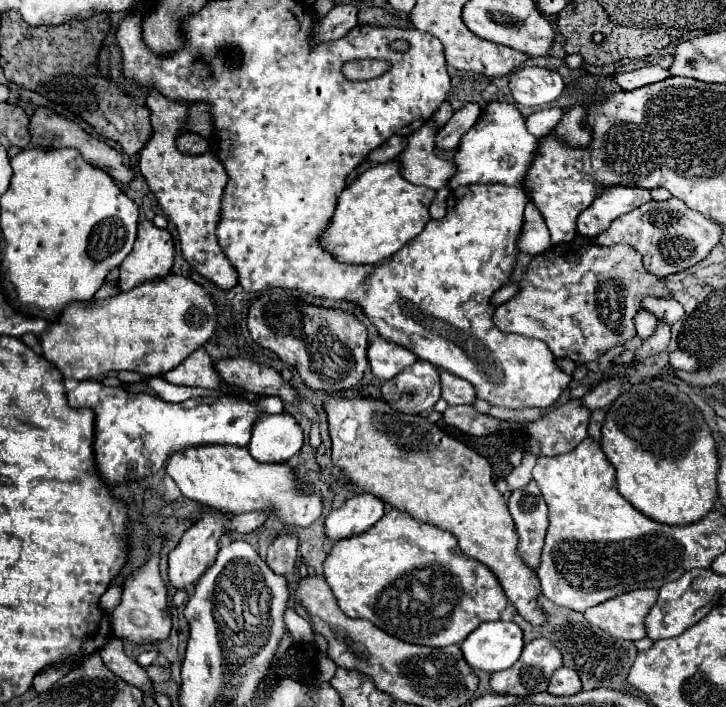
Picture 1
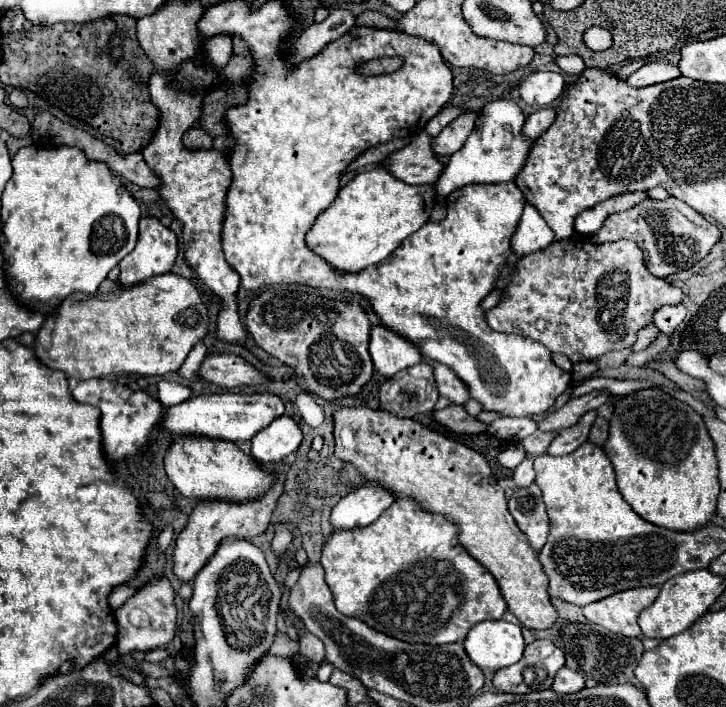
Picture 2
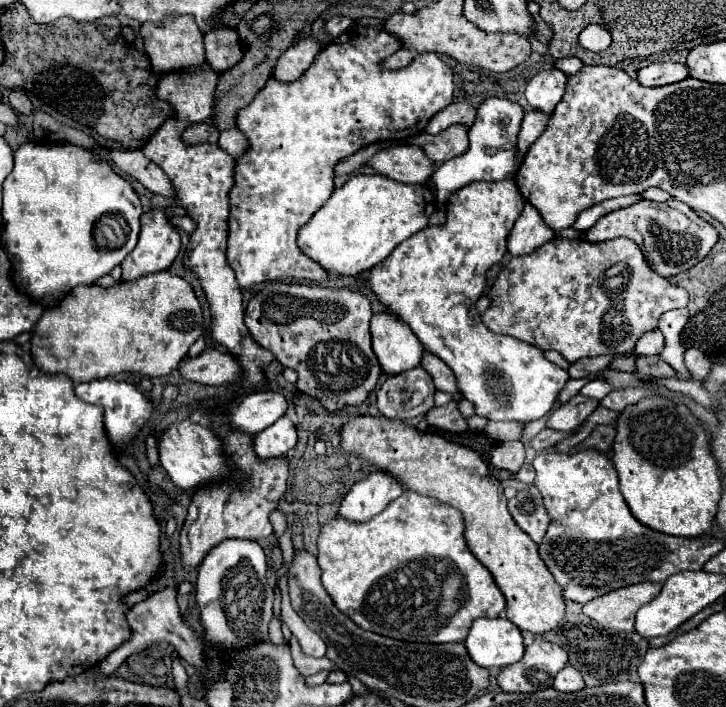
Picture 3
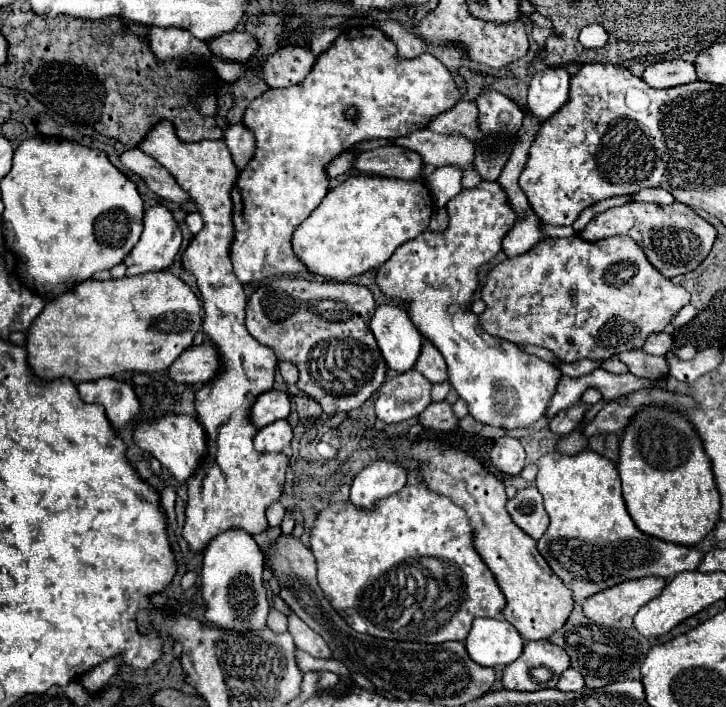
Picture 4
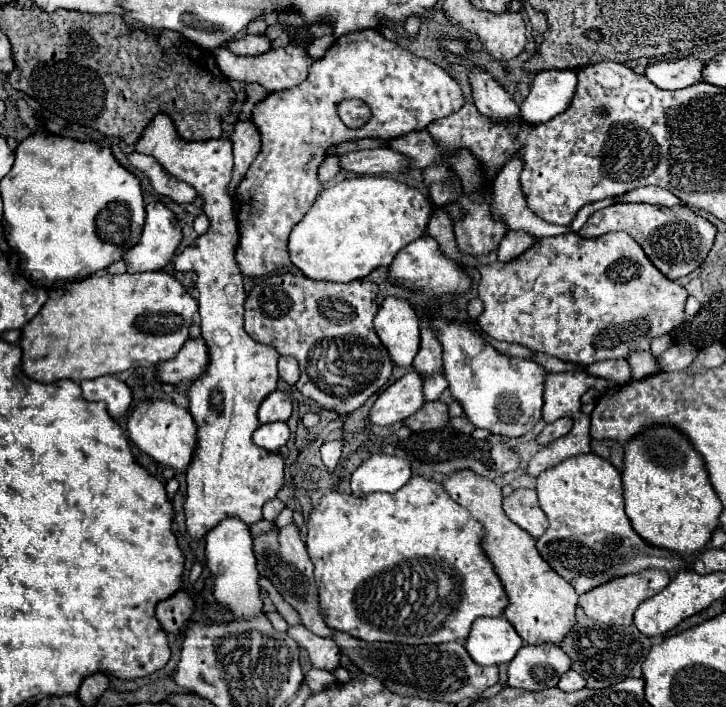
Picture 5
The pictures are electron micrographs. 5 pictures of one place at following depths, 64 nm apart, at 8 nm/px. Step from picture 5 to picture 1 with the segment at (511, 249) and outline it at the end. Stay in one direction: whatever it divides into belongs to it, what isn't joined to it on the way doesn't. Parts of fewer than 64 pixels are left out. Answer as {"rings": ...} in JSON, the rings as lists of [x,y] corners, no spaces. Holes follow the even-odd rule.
{"rings":[[[528,202],[526,204],[526,212],[524,212],[524,230],[518,238],[518,248],[522,252],[528,252],[528,254],[540,254],[540,252],[546,252],[552,242],[550,242],[550,232],[546,228],[546,222],[544,218],[540,216],[540,210],[536,208],[536,204]]]}

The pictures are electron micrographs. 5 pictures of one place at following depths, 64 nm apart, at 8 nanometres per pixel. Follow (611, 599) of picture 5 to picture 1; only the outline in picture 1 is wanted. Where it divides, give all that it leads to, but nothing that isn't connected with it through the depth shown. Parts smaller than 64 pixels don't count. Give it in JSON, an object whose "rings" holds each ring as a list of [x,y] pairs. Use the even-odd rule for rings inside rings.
{"rings":[[[634,590],[616,600],[606,600],[600,606],[592,606],[584,612],[586,620],[610,636],[622,640],[642,640],[646,638],[646,624],[644,618],[652,610],[654,602],[658,600],[656,590]]]}

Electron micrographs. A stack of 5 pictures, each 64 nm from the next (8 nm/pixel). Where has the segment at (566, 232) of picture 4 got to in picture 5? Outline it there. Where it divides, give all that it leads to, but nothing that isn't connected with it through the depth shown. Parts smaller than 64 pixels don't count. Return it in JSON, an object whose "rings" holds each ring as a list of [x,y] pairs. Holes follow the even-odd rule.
{"rings":[[[516,152],[494,178],[494,202],[492,214],[506,222],[510,230],[526,230],[536,238],[542,236],[560,236],[570,232],[568,226],[554,226],[540,220],[524,202],[524,192],[518,184],[522,172],[522,154]]]}

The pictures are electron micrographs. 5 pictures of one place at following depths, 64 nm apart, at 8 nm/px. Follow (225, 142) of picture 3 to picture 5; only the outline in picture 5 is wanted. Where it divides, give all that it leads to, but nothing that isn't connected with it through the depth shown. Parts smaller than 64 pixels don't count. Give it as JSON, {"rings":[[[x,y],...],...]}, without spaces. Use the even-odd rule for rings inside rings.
{"rings":[[[244,120],[234,124],[230,142],[232,142],[232,150],[234,150],[234,180],[230,184],[230,194],[234,196],[234,188],[240,184],[246,170],[260,151],[261,139],[252,121]]]}

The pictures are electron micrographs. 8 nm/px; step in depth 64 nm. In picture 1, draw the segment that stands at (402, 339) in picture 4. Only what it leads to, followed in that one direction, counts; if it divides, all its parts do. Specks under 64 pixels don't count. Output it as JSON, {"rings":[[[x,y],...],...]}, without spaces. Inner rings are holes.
{"rings":[[[376,336],[368,348],[368,360],[370,360],[372,374],[376,378],[392,380],[404,368],[412,366],[418,358],[410,350],[406,350],[394,342],[388,342],[382,336]]]}

